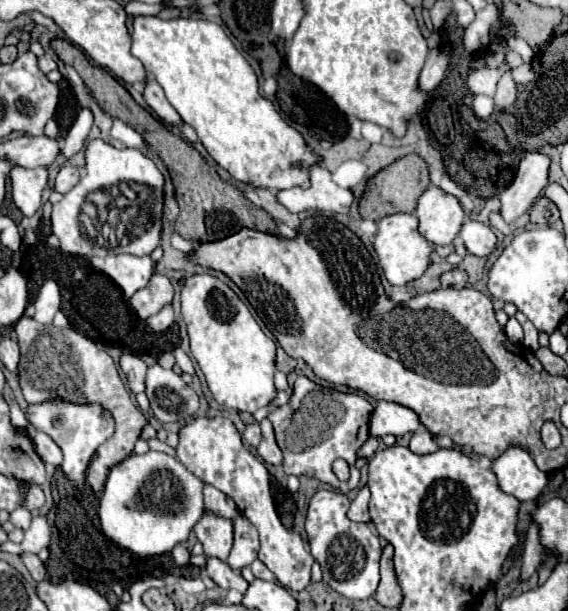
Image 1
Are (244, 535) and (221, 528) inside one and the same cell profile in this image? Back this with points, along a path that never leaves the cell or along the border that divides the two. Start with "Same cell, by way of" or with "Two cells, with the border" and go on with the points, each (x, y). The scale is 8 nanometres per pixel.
Two cells, with the border (226, 562), (228, 556), (230, 555), (231, 549), (233, 548), (234, 543), (234, 529), (232, 520)

